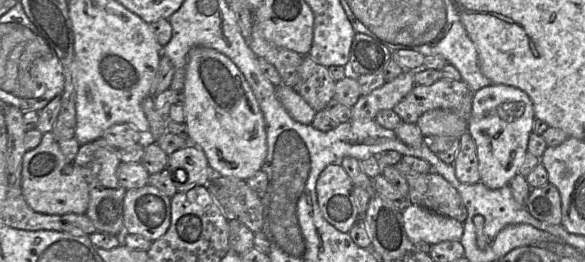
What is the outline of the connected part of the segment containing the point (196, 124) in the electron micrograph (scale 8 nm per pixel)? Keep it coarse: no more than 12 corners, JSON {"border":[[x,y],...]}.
{"border":[[190,50],[181,102],[214,174],[247,180],[264,116],[226,55]]}

